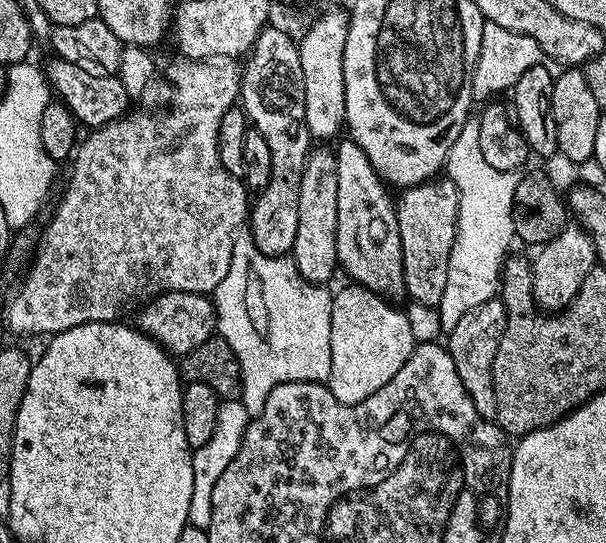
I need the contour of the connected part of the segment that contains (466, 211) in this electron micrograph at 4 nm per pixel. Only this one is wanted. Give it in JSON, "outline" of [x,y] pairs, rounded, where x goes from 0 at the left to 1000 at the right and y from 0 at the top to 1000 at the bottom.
{"outline":[[[771,217],[767,230],[761,230],[754,260],[748,260],[748,274],[741,274],[734,302],[736,328],[754,341],[757,357],[757,398],[748,459],[741,466],[734,541],[721,567],[724,595],[738,613],[761,591],[761,584],[767,584],[767,576],[774,576],[774,569],[787,569],[787,562],[818,549],[823,470],[835,471],[837,453],[853,440],[847,414],[847,355],[853,355],[853,333],[860,333],[865,317],[814,311],[794,284],[792,252],[789,217]]]}

